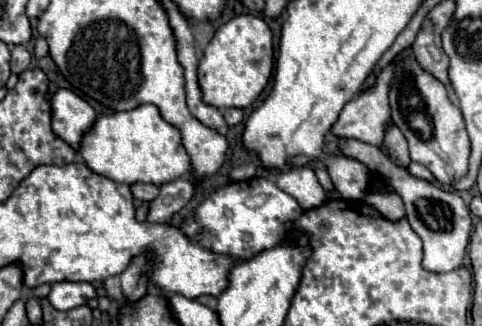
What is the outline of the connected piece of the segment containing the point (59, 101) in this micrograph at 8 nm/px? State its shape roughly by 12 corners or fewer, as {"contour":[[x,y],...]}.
{"contour":[[71,90],[51,98],[53,132],[73,150],[95,110]]}

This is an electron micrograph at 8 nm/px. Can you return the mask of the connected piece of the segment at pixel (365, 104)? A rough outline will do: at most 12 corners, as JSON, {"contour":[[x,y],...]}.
{"contour":[[393,64],[331,126],[339,138],[381,146]]}

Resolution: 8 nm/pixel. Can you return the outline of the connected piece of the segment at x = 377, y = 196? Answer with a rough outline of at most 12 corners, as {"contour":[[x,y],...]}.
{"contour":[[369,192],[362,202],[377,208],[391,222],[405,218],[395,192]]}

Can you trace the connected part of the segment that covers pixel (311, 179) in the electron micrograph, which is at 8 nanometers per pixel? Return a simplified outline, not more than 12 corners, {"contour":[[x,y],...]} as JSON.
{"contour":[[311,168],[275,172],[275,182],[303,210],[327,202]]}

